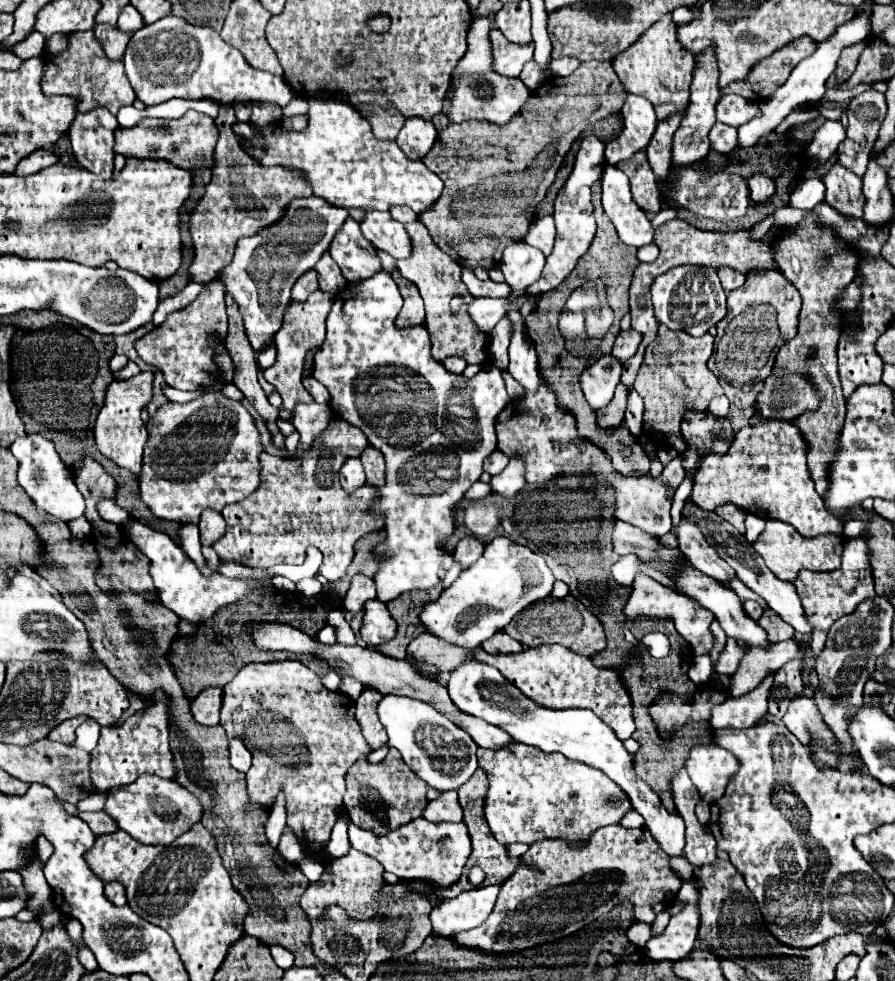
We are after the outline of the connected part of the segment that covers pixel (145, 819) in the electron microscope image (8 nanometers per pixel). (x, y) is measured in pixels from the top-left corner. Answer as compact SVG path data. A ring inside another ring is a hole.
M141 775L127 787L109 791L105 811L117 821L119 829L127 831L139 843L147 845L169 845L179 835L187 833L197 821L201 821L203 805L199 799L173 779L161 779L157 775Z

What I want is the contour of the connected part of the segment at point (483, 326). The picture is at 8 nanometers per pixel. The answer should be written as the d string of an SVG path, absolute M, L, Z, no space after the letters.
M473 299L471 319L475 319L477 327L489 335L497 321L503 319L503 307L507 307L507 299Z

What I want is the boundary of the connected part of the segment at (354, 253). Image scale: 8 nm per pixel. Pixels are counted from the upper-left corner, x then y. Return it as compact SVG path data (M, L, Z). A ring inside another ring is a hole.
M351 217L343 225L343 231L335 235L329 253L341 267L341 273L347 283L365 281L381 271L381 259L375 247L363 237L359 223Z

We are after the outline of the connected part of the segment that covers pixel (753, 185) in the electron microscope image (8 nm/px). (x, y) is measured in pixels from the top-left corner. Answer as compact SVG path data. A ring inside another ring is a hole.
M755 173L747 183L749 183L751 199L755 203L767 203L775 195L775 181L765 173Z

